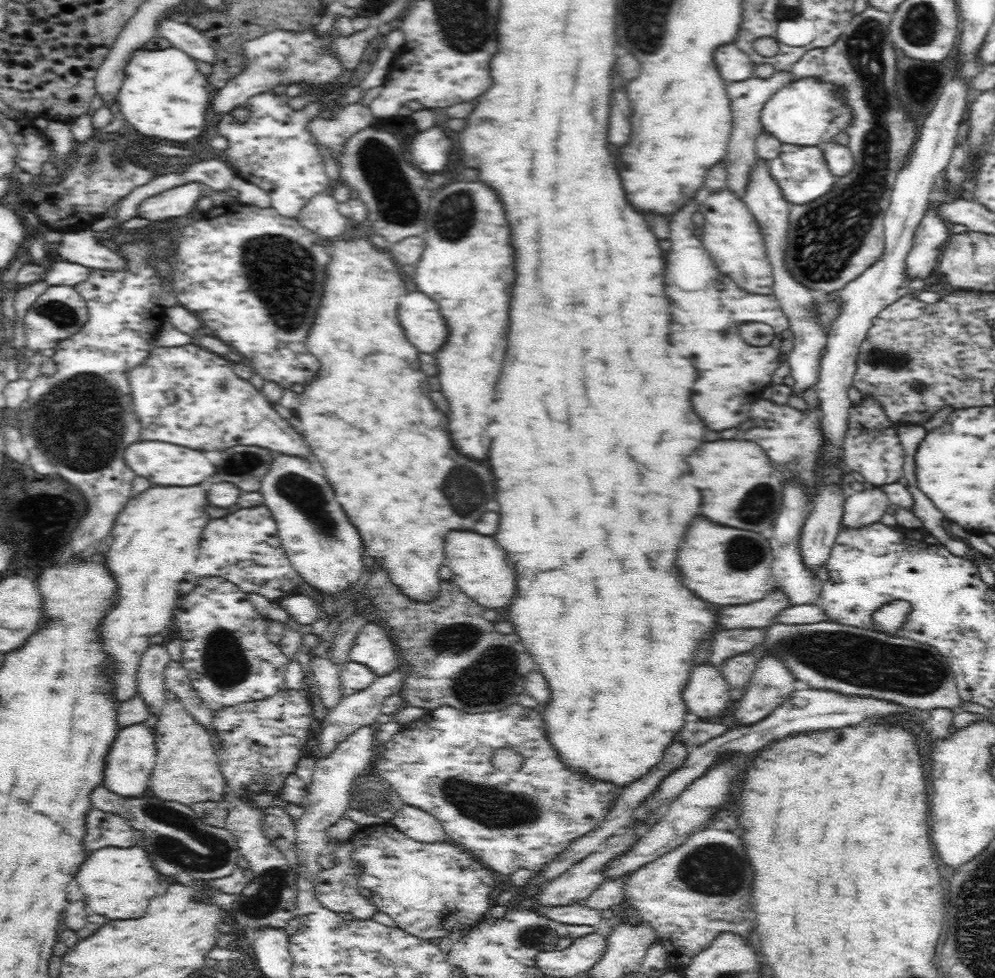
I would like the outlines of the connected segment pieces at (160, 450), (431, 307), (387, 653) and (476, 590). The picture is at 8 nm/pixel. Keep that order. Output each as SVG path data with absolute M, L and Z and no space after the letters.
M136 442L128 446L124 460L138 476L144 476L146 480L162 486L194 486L216 474L216 466L212 466L204 452L190 450L186 446L174 446L168 442Z
M408 292L396 310L396 316L398 316L398 322L404 330L406 340L412 346L416 346L418 352L434 352L440 346L440 342L444 340L444 322L440 322L440 313L436 306L437 304L432 302L426 294Z
M372 622L360 627L350 647L348 658L368 668L374 677L390 675L401 665L385 629Z
M474 532L448 534L448 538L444 538L444 566L448 566L454 574L450 583L484 611L510 604L516 594L514 570L504 562L504 550L494 542L494 538L486 538Z

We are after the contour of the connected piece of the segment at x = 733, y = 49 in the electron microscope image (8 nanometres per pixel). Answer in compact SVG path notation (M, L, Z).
M733 43L716 49L714 61L724 82L741 82L755 76L756 66L748 54Z

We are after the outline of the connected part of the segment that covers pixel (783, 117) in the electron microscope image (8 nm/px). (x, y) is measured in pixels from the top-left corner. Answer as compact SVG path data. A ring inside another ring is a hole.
M812 78L792 81L776 90L760 110L761 131L782 145L817 146L828 142L852 122L848 108L836 100L836 95L822 82Z

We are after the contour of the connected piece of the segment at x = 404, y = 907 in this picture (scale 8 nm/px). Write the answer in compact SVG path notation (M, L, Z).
M383 824L376 826L363 826L358 828L355 837L355 845L352 849L352 860L358 862L360 874L354 879L358 886L373 890L374 897L371 899L378 910L388 914L395 926L406 930L424 940L444 938L452 932L468 930L476 922L484 920L486 913L494 901L498 899L496 888L500 885L494 878L494 871L490 872L480 862L476 862L468 852L462 848L448 844L448 842L418 842L404 832L398 830L394 825Z

